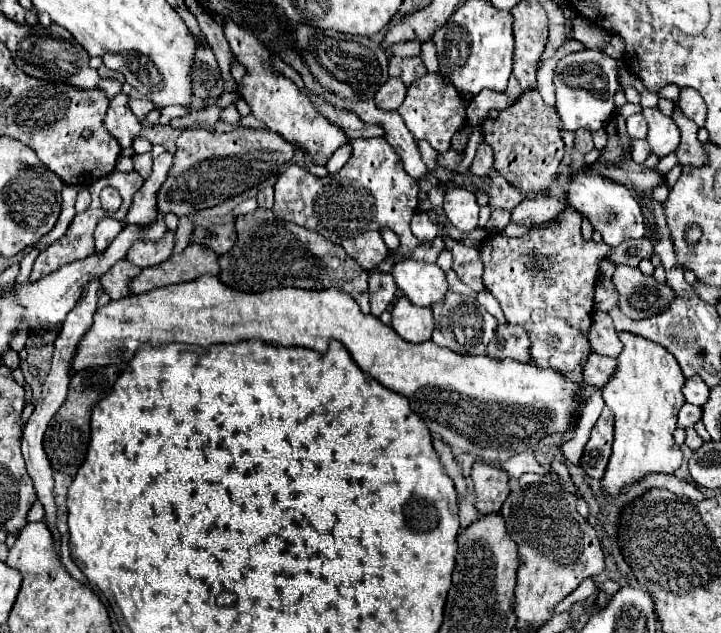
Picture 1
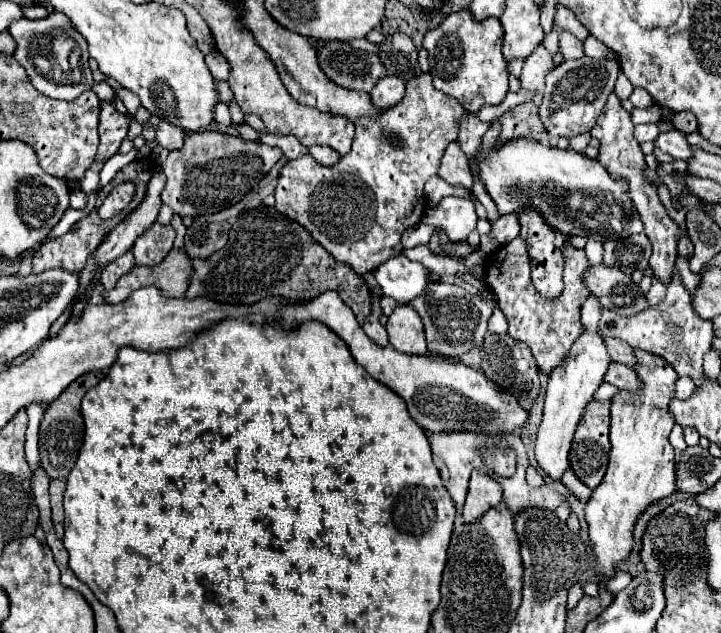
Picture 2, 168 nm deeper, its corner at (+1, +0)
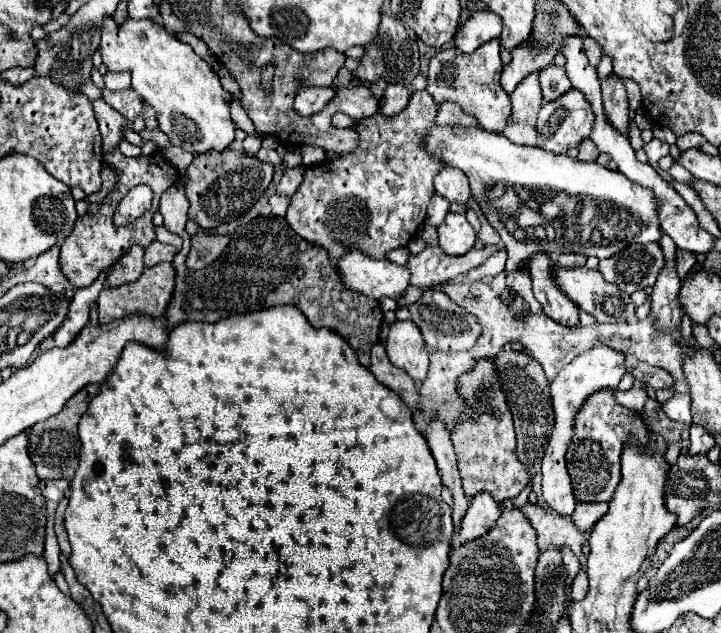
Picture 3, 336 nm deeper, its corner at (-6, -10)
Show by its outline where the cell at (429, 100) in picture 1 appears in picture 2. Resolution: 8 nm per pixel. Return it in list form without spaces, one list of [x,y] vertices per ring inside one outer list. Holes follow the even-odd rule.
[[[429,73],[411,79],[407,83],[407,95],[395,107],[381,109],[375,119],[359,117],[355,121],[357,133],[353,139],[353,149],[335,165],[319,165],[311,155],[287,161],[281,169],[281,177],[275,189],[275,209],[303,225],[313,235],[313,239],[317,239],[317,243],[331,253],[335,261],[347,263],[359,275],[373,271],[377,265],[381,265],[381,261],[401,253],[403,231],[421,221],[425,213],[423,185],[429,177],[437,175],[445,147],[455,141],[457,117],[461,117],[461,113],[465,113],[465,109],[461,109],[453,97],[437,91]]]

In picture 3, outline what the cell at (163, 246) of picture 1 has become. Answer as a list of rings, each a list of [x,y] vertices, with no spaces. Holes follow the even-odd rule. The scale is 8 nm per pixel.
[[[154,241],[154,243],[150,243],[150,245],[146,247],[144,265],[146,265],[146,267],[154,267],[154,265],[158,265],[158,263],[162,263],[162,261],[172,261],[176,253],[178,253],[176,247]]]

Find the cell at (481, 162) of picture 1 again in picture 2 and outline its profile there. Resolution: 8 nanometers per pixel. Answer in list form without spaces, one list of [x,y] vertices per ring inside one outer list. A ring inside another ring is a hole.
[[[463,113],[463,117],[457,121],[457,127],[459,127],[459,135],[457,135],[459,147],[467,157],[473,157],[473,153],[481,145],[483,133],[489,129],[489,123],[477,119],[477,115],[473,113]]]

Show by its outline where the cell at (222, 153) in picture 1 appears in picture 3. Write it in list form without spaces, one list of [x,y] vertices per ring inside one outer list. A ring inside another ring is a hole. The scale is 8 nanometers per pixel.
[[[208,151],[196,155],[186,171],[180,171],[178,181],[184,187],[184,193],[190,201],[188,217],[196,221],[202,229],[212,229],[222,223],[230,223],[244,215],[268,189],[274,165],[264,163],[258,157],[250,157],[244,151]]]

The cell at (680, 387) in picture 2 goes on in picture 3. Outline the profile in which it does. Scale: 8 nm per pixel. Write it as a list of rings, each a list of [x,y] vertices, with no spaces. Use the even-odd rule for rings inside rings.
[[[676,393],[670,401],[666,401],[666,403],[662,405],[662,409],[664,409],[664,413],[666,413],[670,419],[682,421],[682,423],[688,425],[688,423],[692,421],[690,401],[692,401],[690,393]]]

